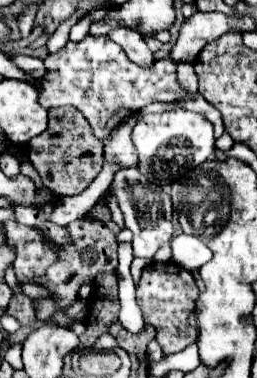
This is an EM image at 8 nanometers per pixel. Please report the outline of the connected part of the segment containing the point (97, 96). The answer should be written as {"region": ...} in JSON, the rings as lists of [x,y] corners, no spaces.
{"region":[[[86,35],[78,43],[68,41],[58,53],[48,55],[44,63],[48,67],[48,73],[38,81],[38,103],[46,109],[67,105],[76,107],[90,123],[94,135],[102,141],[108,139],[112,131],[122,125],[122,121],[126,121],[138,109],[154,101],[182,101],[184,109],[204,115],[214,125],[216,137],[224,133],[220,113],[214,107],[210,107],[210,103],[206,103],[206,99],[202,99],[198,93],[186,95],[178,87],[176,65],[170,63],[170,59],[154,61],[150,67],[138,67],[126,57],[122,47],[112,43],[108,37]]]}

